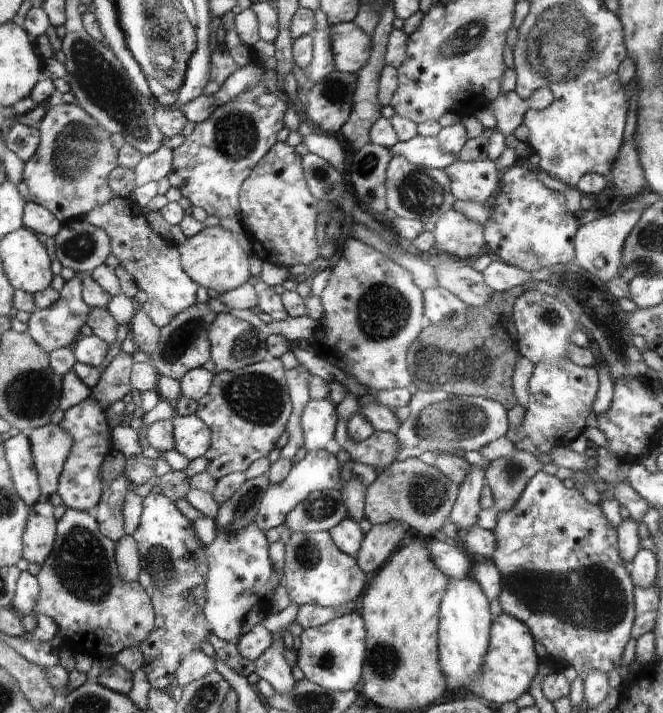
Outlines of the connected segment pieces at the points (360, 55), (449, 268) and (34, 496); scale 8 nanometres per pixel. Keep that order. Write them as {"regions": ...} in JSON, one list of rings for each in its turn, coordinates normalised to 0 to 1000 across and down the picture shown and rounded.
{"regions":[[[[534,29],[495,38],[505,98],[540,107],[558,87],[564,58]]],[[[685,362],[653,373],[661,400],[683,410],[694,421],[710,431],[727,432],[745,415],[747,408],[730,396],[727,383],[700,370],[691,370]]],[[[30,607],[12,614],[11,641],[21,670],[24,690],[35,700],[36,707],[47,714],[60,696],[59,663],[53,655],[51,630],[41,610]]]]}

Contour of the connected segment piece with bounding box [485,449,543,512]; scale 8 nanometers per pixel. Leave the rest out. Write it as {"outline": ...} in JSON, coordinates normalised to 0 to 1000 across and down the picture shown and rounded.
{"outline":[[[780,630],[760,642],[742,647],[732,661],[732,673],[744,689],[750,718],[766,718],[781,704],[796,675],[817,655],[807,638]]]}

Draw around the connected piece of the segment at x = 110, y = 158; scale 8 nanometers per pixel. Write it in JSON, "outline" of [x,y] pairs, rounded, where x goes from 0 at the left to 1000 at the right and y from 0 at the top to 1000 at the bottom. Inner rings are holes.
{"outline":[[[94,144],[72,150],[68,163],[56,175],[60,188],[59,208],[54,216],[38,227],[35,254],[42,261],[45,281],[66,288],[95,314],[109,307],[125,306],[143,292],[166,285],[173,275],[166,262],[166,244],[175,236],[175,210],[166,202],[166,188],[121,147]]]}

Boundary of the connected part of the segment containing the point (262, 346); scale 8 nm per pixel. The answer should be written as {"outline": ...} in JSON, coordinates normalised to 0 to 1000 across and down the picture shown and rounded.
{"outline":[[[348,439],[326,440],[320,454],[312,461],[312,467],[318,482],[315,495],[326,512],[324,525],[391,509],[401,496],[401,471],[395,468],[395,464],[386,463],[374,450],[359,447]]]}

